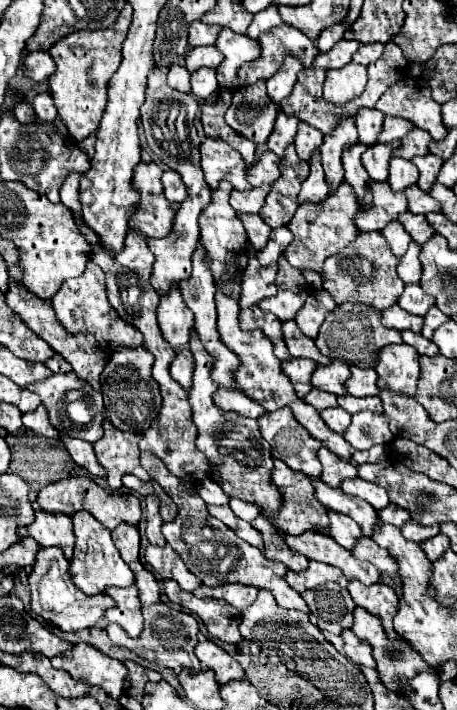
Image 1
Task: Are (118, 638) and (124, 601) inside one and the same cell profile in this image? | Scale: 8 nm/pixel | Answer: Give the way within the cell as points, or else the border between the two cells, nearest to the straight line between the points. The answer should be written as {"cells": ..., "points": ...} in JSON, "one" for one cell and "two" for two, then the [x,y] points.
{"cells":"two","points":[[107,623],[119,624],[130,637],[136,638],[144,628],[142,606]]}

